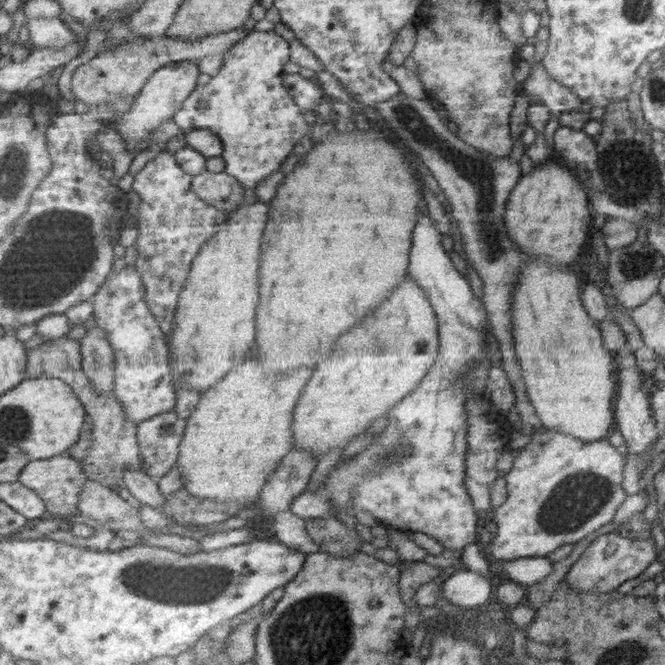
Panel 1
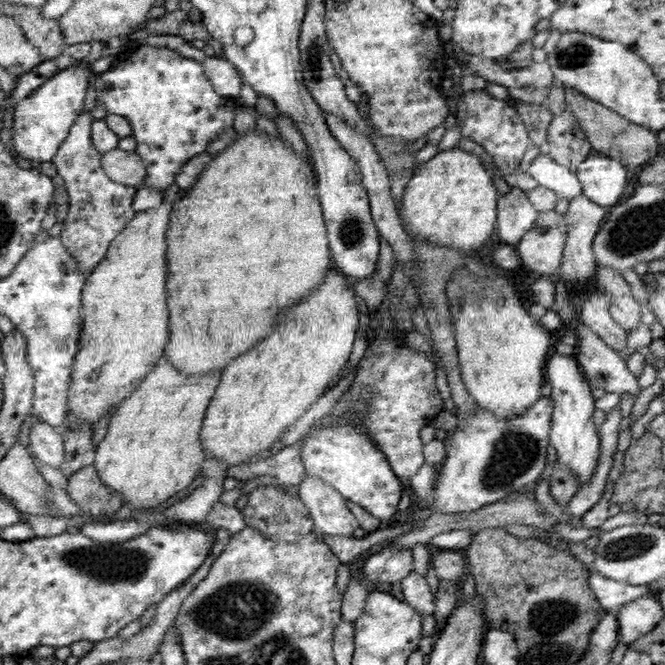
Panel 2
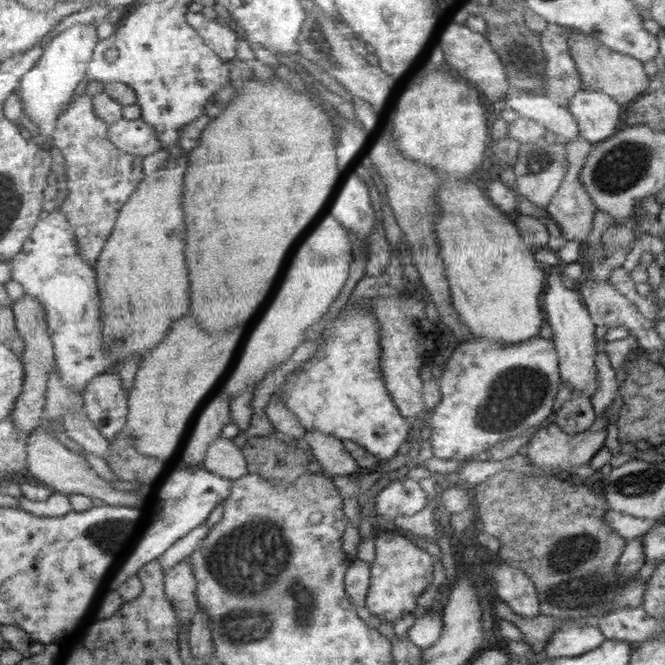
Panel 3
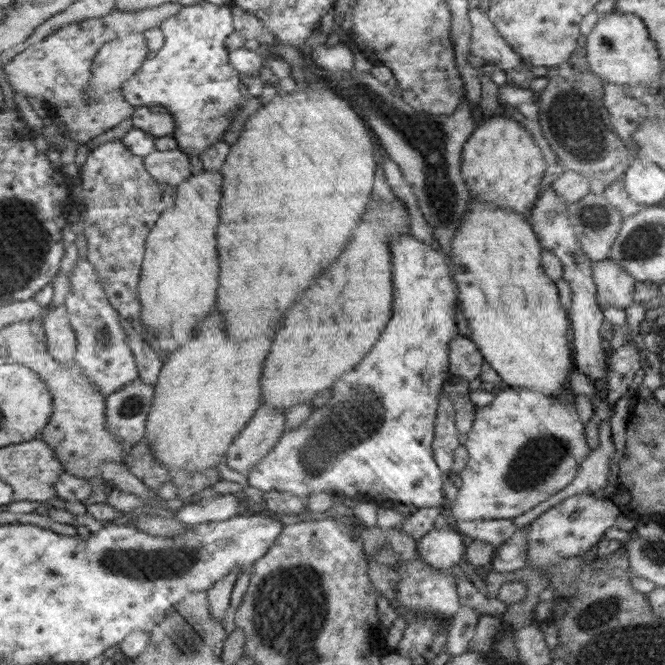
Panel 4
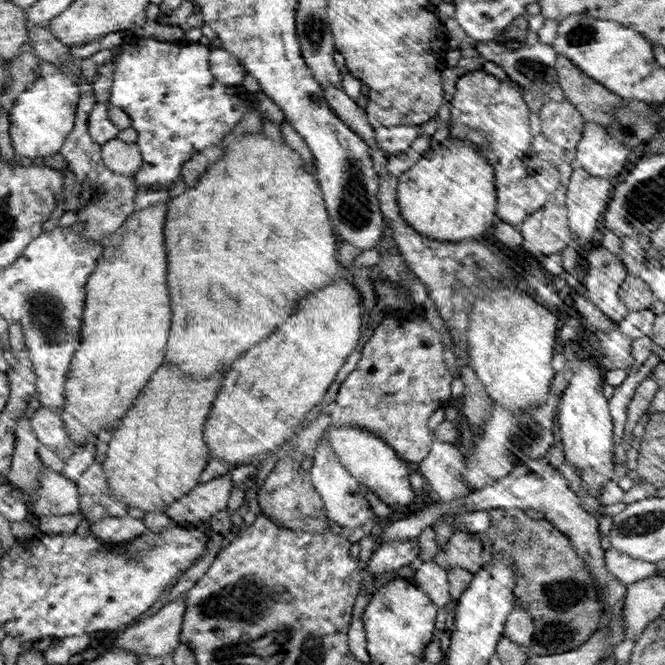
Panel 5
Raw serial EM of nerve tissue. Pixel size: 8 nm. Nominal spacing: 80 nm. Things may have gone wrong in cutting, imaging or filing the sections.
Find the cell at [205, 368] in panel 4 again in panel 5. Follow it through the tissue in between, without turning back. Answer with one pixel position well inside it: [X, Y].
[159, 450]

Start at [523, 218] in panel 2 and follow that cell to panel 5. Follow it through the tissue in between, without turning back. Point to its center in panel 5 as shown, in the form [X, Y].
[494, 107]

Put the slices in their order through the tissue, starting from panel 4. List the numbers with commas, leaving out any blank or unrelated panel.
4, 1, 3, 2, 5

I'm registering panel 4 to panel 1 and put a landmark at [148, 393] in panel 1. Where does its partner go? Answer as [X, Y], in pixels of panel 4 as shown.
[109, 373]

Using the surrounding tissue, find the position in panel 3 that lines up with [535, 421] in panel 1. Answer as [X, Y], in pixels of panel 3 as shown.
[459, 323]

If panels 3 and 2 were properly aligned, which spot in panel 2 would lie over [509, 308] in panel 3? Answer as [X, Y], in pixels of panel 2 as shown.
[508, 371]

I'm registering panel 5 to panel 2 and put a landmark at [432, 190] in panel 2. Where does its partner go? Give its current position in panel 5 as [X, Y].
[435, 173]

